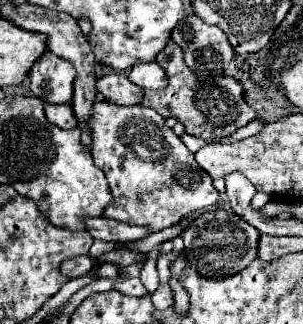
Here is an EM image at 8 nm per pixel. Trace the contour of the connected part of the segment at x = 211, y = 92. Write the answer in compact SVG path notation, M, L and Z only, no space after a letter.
M167 41L165 49L157 55L157 63L165 69L169 77L169 85L161 91L145 91L143 103L145 107L153 107L159 115L175 117L183 123L189 135L201 139L219 139L235 133L255 119L255 111L243 101L243 87L233 77L215 77L211 83L201 83L195 73L189 73L189 67L183 61L183 53L175 41Z

